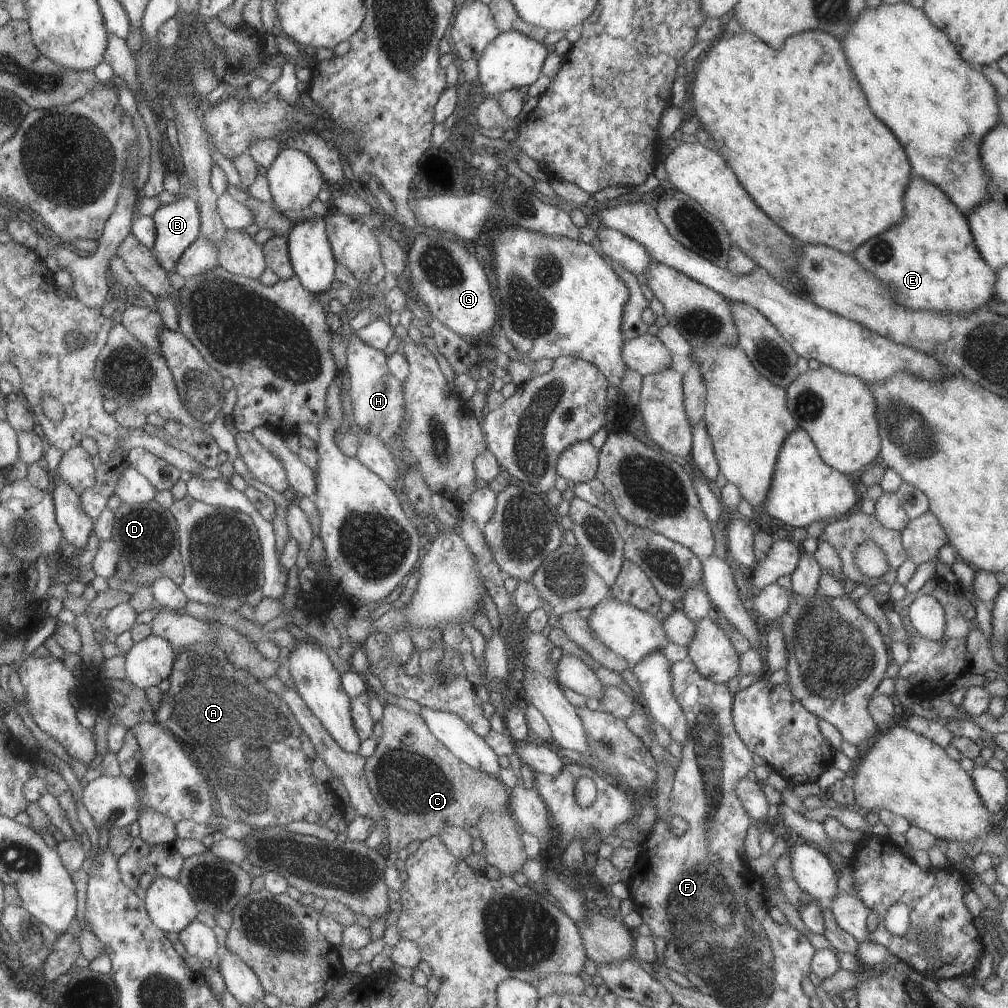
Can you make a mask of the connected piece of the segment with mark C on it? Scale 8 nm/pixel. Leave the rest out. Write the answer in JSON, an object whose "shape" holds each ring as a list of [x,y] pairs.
{"shape":[[[383,702],[380,722],[382,733],[377,739],[373,753],[364,758],[364,775],[387,826],[389,850],[397,852],[412,840],[424,841],[436,835],[445,825],[463,829],[474,826],[480,812],[485,809],[496,813],[509,812],[505,785],[494,776],[472,769],[453,756],[429,732],[428,726],[417,713]]]}

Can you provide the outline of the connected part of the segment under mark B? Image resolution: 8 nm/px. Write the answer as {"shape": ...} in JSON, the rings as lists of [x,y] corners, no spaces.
{"shape":[[[179,195],[169,204],[160,205],[151,217],[155,225],[155,240],[151,251],[156,261],[165,271],[174,272],[177,259],[181,253],[200,236],[200,214],[195,199],[186,195]]]}

